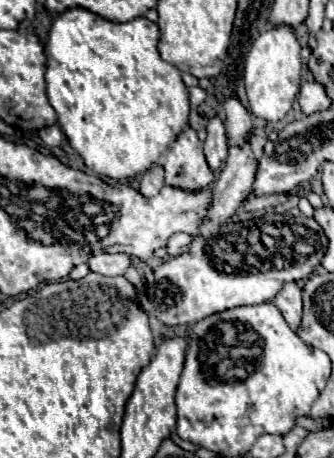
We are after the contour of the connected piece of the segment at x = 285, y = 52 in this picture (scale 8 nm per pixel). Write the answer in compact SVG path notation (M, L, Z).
M286 24L264 30L254 40L244 68L246 94L252 114L270 122L278 122L280 118L284 118L292 108L296 94L300 90L300 72L302 72L302 58L296 32Z

